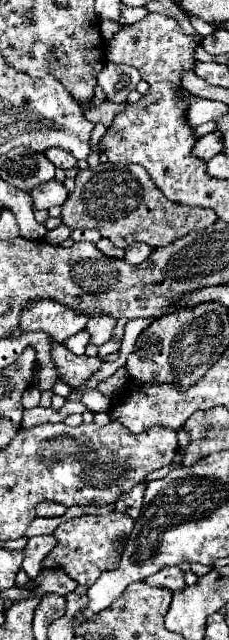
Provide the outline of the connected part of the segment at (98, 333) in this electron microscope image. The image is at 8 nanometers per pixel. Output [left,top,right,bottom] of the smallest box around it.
[85,315,117,345]

